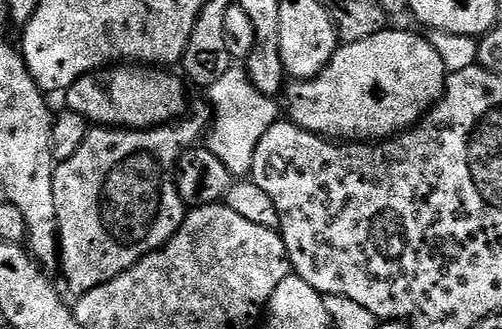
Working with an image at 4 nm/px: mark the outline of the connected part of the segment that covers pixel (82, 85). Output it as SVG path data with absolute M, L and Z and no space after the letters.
M117 63L84 73L70 89L65 90L63 100L68 109L101 127L155 129L168 126L186 112L186 82L178 77L168 68L148 63Z

